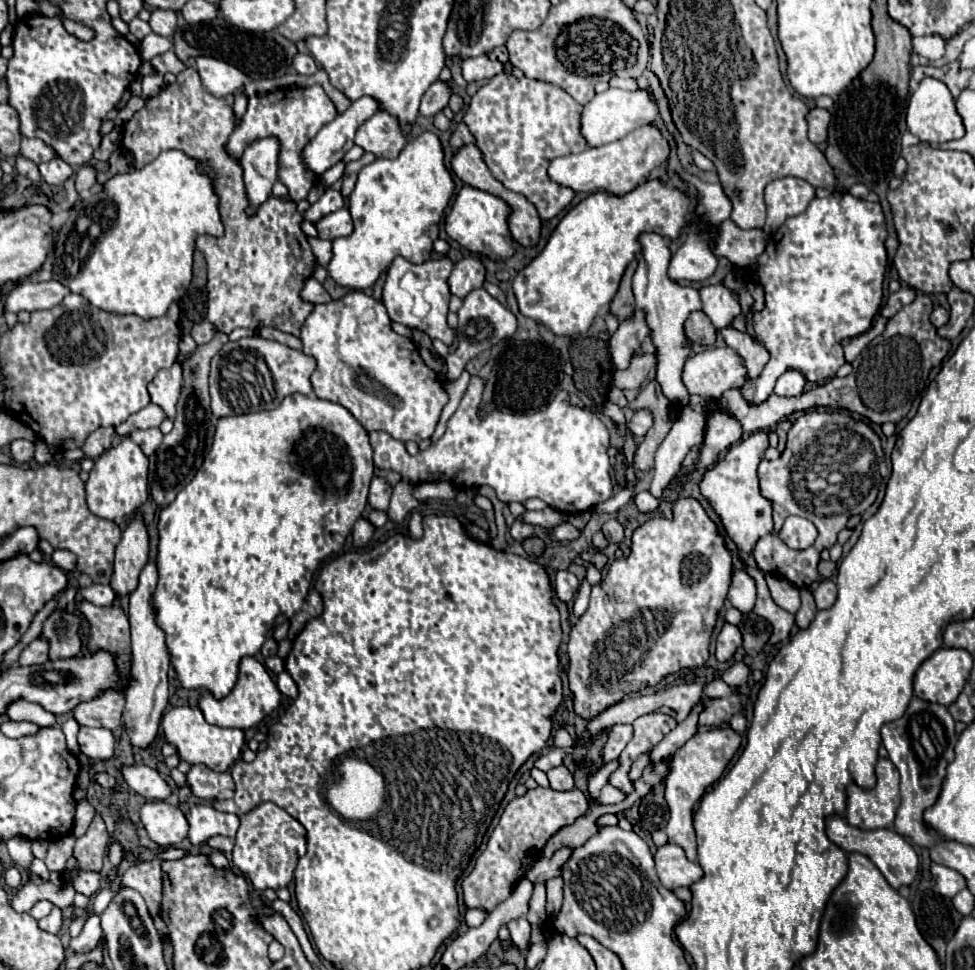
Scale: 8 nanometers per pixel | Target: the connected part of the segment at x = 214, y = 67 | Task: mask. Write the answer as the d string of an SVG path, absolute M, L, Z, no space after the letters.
M198 56L196 70L202 78L204 88L214 96L234 94L248 82L248 76L242 70L212 56Z

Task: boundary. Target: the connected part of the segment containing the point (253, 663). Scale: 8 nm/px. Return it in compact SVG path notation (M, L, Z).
M244 658L242 660L242 668L240 668L240 678L236 682L236 686L232 688L232 692L228 696L224 696L222 700L216 700L210 692L202 692L198 698L198 708L204 714L208 724L216 724L220 728L238 728L238 730L248 730L252 726L256 726L266 714L270 714L278 704L280 704L280 690L276 688L276 684L272 682L270 674L266 672L266 668L256 660L256 658Z

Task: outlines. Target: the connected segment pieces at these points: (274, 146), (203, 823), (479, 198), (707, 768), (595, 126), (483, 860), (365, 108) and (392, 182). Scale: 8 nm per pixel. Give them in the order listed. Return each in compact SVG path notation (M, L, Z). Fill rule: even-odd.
M264 136L254 140L242 154L240 162L244 168L244 184L250 200L248 214L262 204L278 180L278 152L280 140L276 136Z
M198 804L190 808L190 812L186 814L186 820L190 824L188 838L192 840L192 844L202 844L216 834L234 838L238 832L238 824L240 824L236 814L218 812L210 804Z
M464 186L458 192L456 202L452 204L450 214L444 220L444 228L446 228L446 234L452 240L456 240L460 246L464 246L468 252L476 256L486 256L498 262L498 260L506 260L514 256L516 252L514 238L510 236L510 226L508 226L510 212L512 208L502 198L482 192L478 188L472 188L472 186Z
M712 728L708 732L698 732L694 734L678 752L670 756L668 764L668 774L664 778L666 786L666 802L670 808L670 820L666 824L666 834L670 844L678 844L684 848L686 858L696 862L696 832L692 826L692 816L694 816L694 806L702 798L708 786L712 786L728 766L728 762L734 758L734 754L740 748L740 734L732 728Z
M608 88L602 94L596 94L582 112L582 134L588 142L588 146L604 146L614 140L624 138L628 132L652 124L658 118L658 102L652 92L648 90L622 90L622 88Z
M536 788L528 790L524 796L514 798L500 816L500 822L494 828L486 844L486 850L480 854L472 874L466 876L462 882L466 906L494 910L502 900L506 900L512 894L514 884L542 856L542 848L548 842L548 838L556 834L560 828L572 824L576 818L584 816L588 810L590 810L588 794L576 788L570 792Z
M362 96L362 100L354 100L354 104L346 108L346 112L338 114L330 124L322 126L322 130L304 150L308 168L320 176L330 166L340 162L342 156L354 146L354 134L358 126L376 112L378 104L374 104L370 96Z
M422 132L418 138L412 138L398 158L386 160L376 158L372 164L360 170L356 188L350 194L350 214L354 220L354 232L346 238L336 238L332 242L332 260L328 264L330 278L336 280L340 286L348 286L354 290L370 288L382 270L390 266L396 256L406 258L408 262L422 264L432 256L432 244L438 238L438 224L440 218L454 194L454 180L444 162L444 150L440 138L434 132Z

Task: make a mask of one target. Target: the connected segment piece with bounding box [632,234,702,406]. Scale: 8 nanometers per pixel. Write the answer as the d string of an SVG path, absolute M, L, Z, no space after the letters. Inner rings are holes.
M642 234L640 236L642 252L638 256L638 270L632 278L632 290L636 298L636 308L646 312L646 326L650 330L650 340L656 350L656 382L662 386L662 394L678 406L688 406L690 394L686 392L686 384L682 384L682 368L692 354L692 342L684 332L684 322L690 312L700 310L698 290L690 286L678 286L668 278L668 262L670 248L668 242L658 234Z

